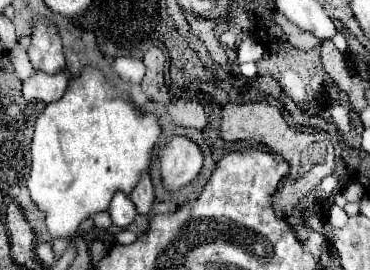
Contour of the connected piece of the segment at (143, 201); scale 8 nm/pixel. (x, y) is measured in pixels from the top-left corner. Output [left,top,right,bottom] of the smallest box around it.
[131,173,155,213]

